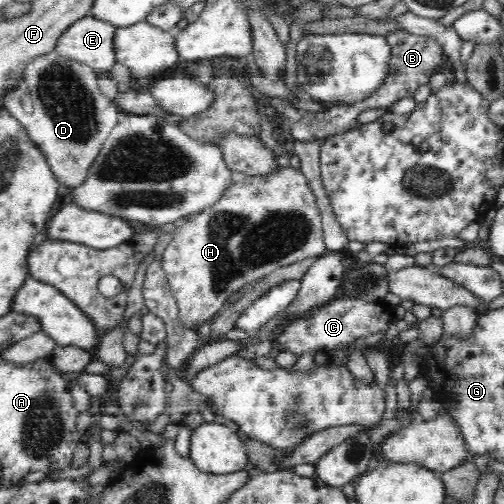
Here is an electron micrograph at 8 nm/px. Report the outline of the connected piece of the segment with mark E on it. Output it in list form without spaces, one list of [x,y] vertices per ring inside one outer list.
[[[86,15],[60,35],[53,51],[68,60],[87,64],[100,75],[111,70],[116,63],[116,27],[108,24],[106,20]]]

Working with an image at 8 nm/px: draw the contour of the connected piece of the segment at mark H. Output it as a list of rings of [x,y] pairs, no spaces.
[[[281,167],[276,169],[273,173],[267,175],[250,175],[239,177],[230,188],[228,188],[226,194],[222,198],[214,203],[212,208],[208,208],[206,212],[202,212],[196,215],[192,220],[182,222],[177,229],[173,232],[173,239],[164,254],[162,254],[162,270],[166,275],[166,280],[172,289],[172,294],[178,303],[178,310],[180,316],[178,316],[178,321],[184,329],[194,329],[204,323],[209,323],[216,318],[218,310],[224,306],[224,302],[236,294],[240,288],[244,288],[246,284],[254,284],[265,276],[268,276],[274,270],[278,268],[283,268],[290,264],[300,263],[302,260],[311,259],[312,256],[321,257],[325,255],[328,251],[326,249],[326,244],[324,243],[323,237],[323,225],[322,225],[322,214],[320,208],[318,207],[316,196],[314,192],[309,188],[308,180],[306,176],[302,174],[301,169],[294,169],[293,167]]]

